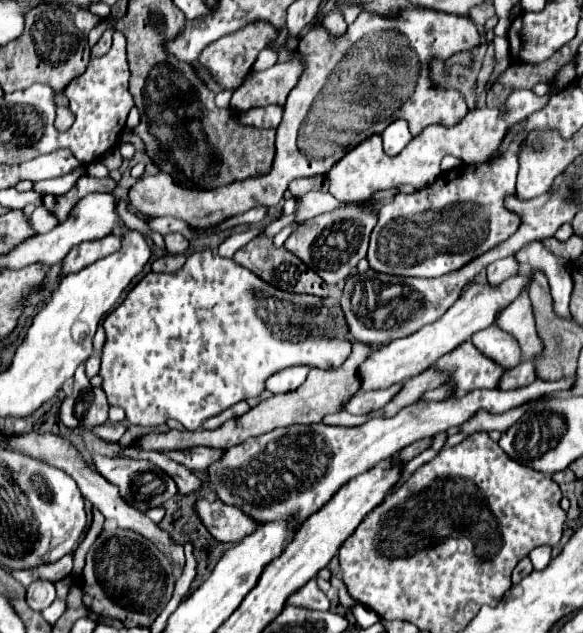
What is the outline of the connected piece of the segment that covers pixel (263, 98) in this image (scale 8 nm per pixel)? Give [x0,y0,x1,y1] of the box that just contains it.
[231,50,303,110]

